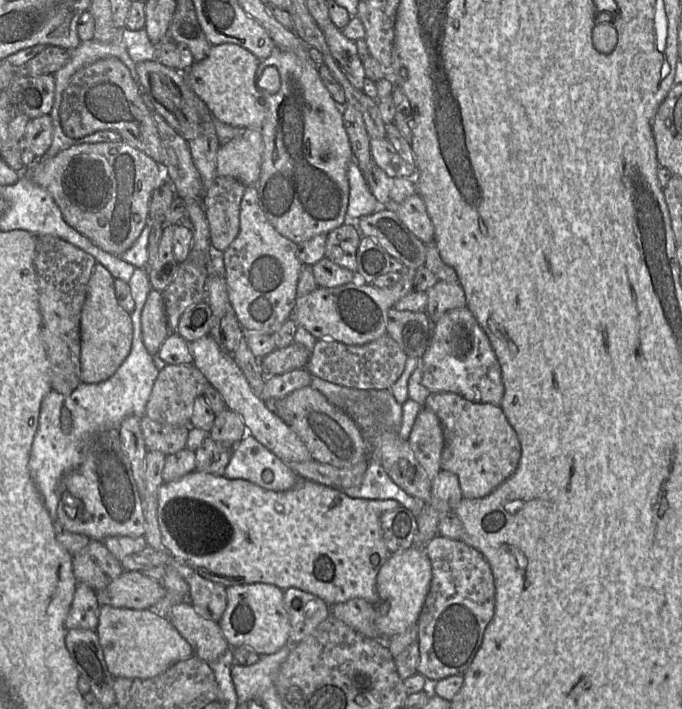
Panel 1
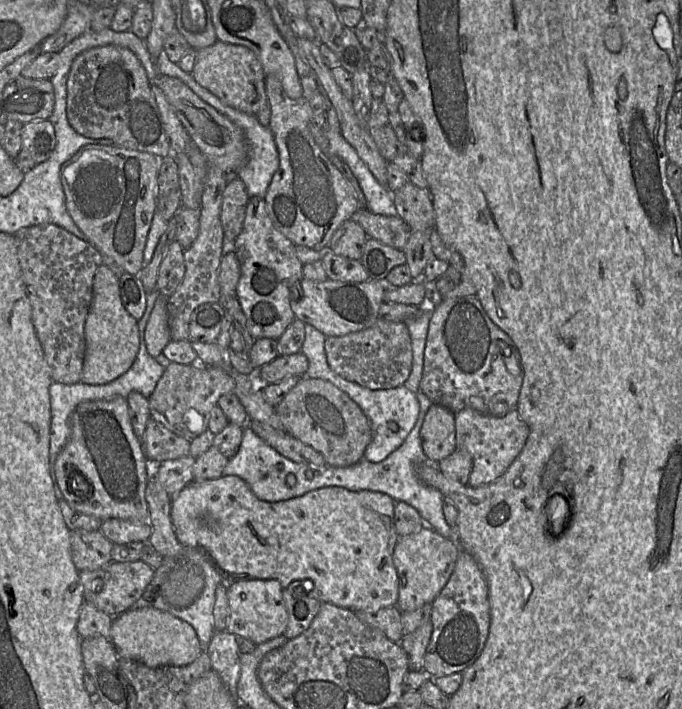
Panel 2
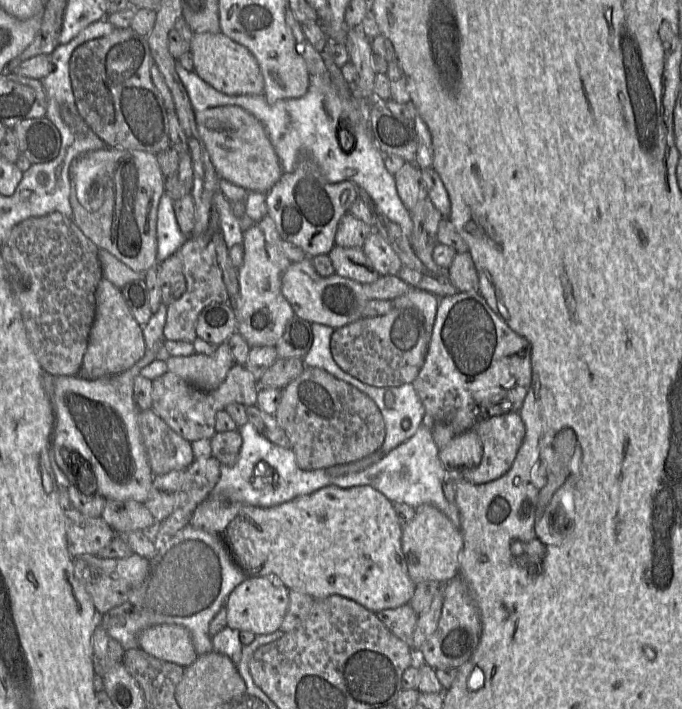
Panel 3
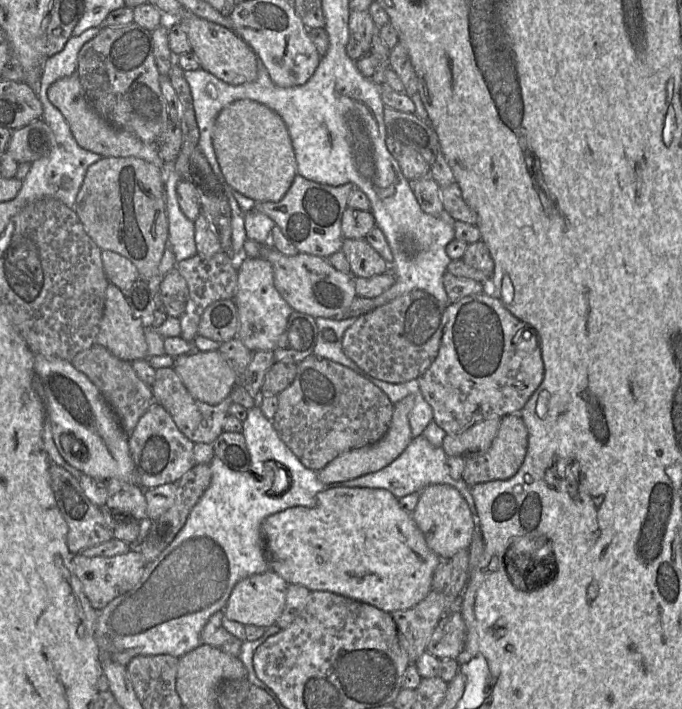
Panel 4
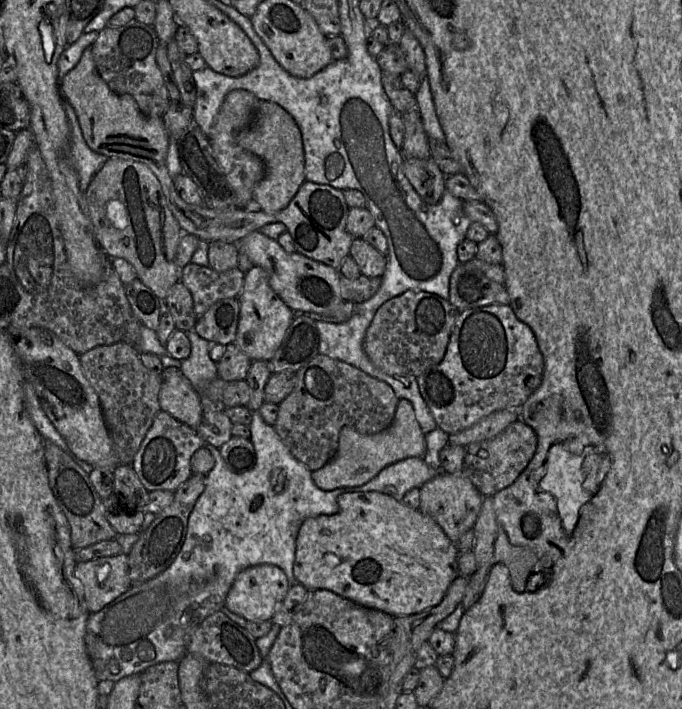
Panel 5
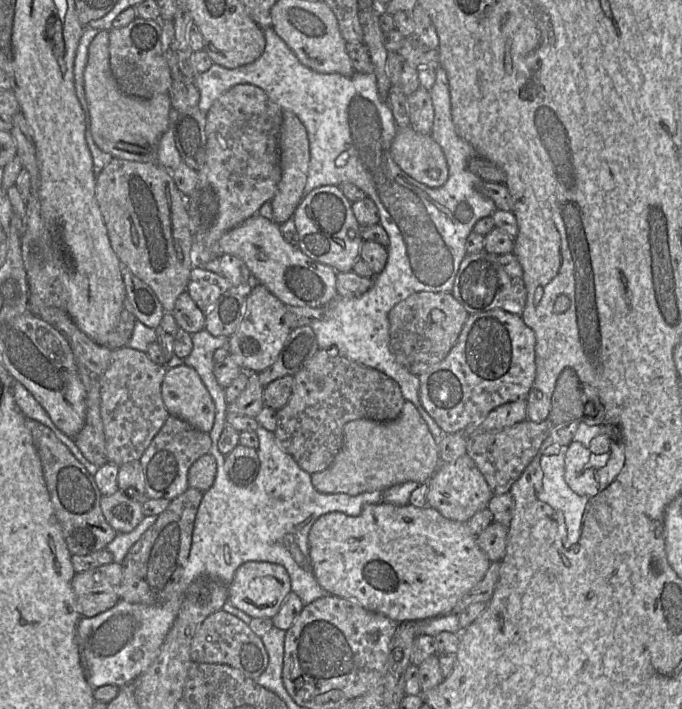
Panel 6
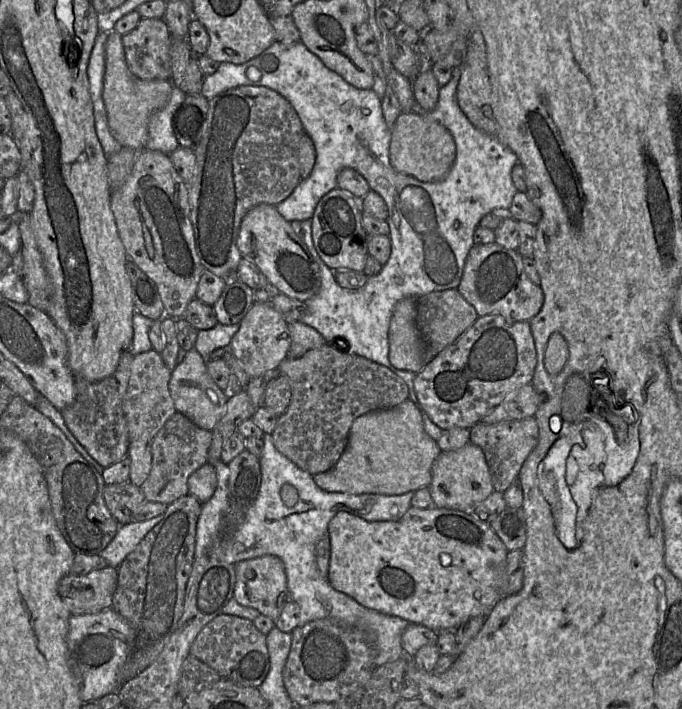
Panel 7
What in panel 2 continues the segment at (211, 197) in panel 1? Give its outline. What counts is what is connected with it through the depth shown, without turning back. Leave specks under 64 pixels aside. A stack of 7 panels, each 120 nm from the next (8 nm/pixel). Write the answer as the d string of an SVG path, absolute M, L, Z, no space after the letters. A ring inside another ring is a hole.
M237 176L233 177L227 183L222 195L220 220L224 238L235 241L240 234L248 199L244 182Z

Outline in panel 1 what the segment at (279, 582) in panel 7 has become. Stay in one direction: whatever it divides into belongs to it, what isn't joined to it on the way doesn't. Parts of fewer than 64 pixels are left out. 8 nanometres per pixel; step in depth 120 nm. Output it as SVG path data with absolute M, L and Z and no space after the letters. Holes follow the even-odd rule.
M267 583L237 584L228 586L226 594L227 605L219 626L230 647L247 647L263 656L290 642L291 625L281 588Z

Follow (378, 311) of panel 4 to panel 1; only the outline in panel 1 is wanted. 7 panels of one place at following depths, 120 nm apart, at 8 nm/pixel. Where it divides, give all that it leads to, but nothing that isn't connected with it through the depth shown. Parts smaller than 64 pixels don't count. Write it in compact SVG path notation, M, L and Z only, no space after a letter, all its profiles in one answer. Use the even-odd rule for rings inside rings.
M388 334L363 345L347 345L335 340L317 340L306 369L314 377L348 388L361 390L390 389L399 379L407 355Z

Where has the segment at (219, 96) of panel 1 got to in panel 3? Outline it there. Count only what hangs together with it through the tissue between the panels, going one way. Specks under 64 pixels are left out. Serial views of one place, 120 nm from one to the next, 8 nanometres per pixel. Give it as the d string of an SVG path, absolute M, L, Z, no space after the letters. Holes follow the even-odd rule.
M202 32L193 34L190 50L193 71L217 91L230 96L263 94L263 77L258 62L245 46L221 32Z

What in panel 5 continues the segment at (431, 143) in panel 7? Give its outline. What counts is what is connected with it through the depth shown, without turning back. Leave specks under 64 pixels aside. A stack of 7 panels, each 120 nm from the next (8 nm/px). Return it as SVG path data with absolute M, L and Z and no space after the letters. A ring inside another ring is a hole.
M431 157L404 159L403 171L426 204L434 205L440 201L445 191L445 174Z

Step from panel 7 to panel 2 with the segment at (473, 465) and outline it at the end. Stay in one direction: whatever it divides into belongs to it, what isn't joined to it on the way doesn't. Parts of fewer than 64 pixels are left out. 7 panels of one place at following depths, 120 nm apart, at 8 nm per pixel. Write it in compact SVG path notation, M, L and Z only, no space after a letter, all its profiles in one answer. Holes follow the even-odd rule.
M430 527L399 537L393 553L393 562L399 578L396 606L401 612L414 611L432 603L449 580L460 552L456 539L446 538Z

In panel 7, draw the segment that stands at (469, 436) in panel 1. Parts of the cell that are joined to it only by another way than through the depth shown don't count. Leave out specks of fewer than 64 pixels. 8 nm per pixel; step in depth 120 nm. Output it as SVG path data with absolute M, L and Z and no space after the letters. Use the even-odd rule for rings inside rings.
M531 416L494 424L478 422L469 430L470 442L479 446L484 452L494 491L504 493L517 480L524 461L538 443L539 429L535 417Z

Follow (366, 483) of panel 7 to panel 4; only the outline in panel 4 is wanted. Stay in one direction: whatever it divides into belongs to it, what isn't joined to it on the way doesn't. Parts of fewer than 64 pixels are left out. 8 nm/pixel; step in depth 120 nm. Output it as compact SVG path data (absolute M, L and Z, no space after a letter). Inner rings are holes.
M408 395L394 404L392 419L387 433L377 442L341 453L318 471L324 483L342 482L378 471L394 461L412 440L409 414L414 405L414 396Z

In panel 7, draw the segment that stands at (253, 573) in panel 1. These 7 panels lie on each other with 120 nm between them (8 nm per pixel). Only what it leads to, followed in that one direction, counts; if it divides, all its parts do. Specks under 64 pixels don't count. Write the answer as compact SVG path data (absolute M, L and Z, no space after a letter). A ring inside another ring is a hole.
M411 506L399 520L366 520L339 511L328 524L331 545L328 580L361 605L401 617L433 631L456 630L471 617L487 616L507 593L508 549L490 525L473 511Z

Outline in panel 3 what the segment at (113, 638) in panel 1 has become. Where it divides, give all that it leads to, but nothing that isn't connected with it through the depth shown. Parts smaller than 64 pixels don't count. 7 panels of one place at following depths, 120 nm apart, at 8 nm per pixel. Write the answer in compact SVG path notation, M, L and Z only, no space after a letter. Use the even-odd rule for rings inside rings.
M159 624L144 629L138 636L139 649L163 661L182 667L198 657L189 631L176 624Z

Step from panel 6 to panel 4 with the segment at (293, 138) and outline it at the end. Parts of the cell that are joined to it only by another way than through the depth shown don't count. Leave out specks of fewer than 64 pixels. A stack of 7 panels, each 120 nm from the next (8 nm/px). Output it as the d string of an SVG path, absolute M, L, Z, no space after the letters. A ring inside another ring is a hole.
M238 100L225 106L216 117L212 144L225 183L257 204L279 202L298 174L285 122L275 111L256 101Z

